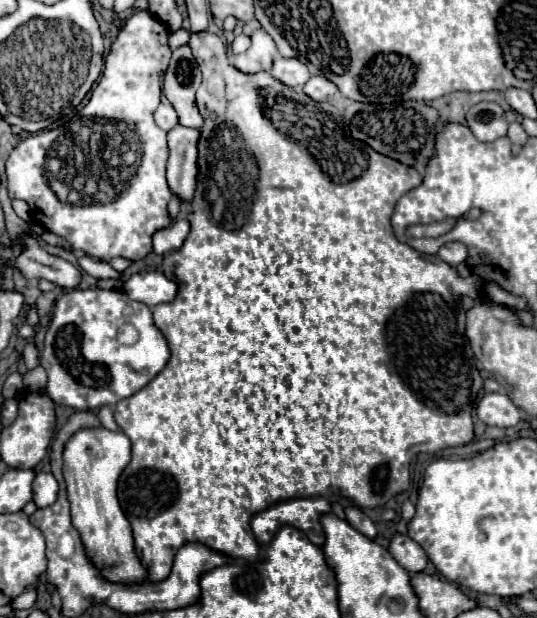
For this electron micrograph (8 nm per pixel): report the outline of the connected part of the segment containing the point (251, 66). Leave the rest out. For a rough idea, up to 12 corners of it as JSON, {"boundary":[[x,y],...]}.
{"boundary":[[260,29],[234,57],[242,73],[270,71],[276,45]]}

